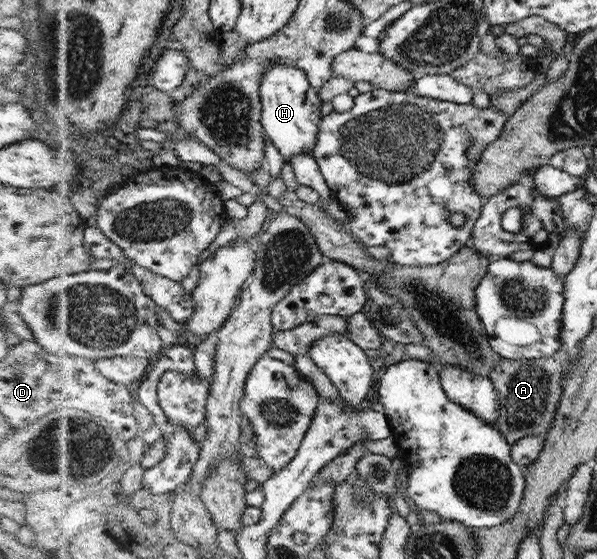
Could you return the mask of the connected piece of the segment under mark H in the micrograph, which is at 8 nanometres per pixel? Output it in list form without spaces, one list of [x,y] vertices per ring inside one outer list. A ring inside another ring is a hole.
[[[273,63],[265,73],[261,87],[263,101],[262,123],[267,137],[274,142],[280,152],[293,161],[300,154],[312,154],[321,125],[321,105],[323,101],[318,91],[310,85],[306,71],[288,63]]]

